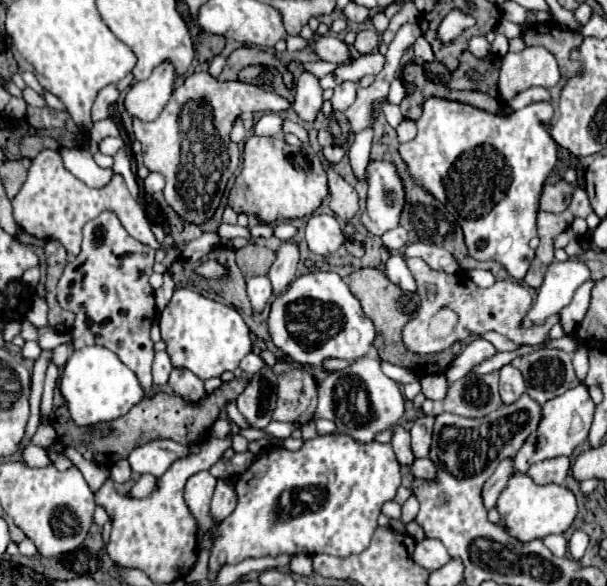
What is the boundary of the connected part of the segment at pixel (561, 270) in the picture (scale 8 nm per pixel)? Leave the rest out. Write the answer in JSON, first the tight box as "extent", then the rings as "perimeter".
{"extent":[524,258,590,326],"perimeter":[[[568,258],[564,262],[554,260],[544,274],[544,282],[538,288],[538,298],[530,314],[526,316],[524,326],[542,324],[548,316],[568,306],[574,296],[574,290],[588,278],[590,270],[580,258]]]}

